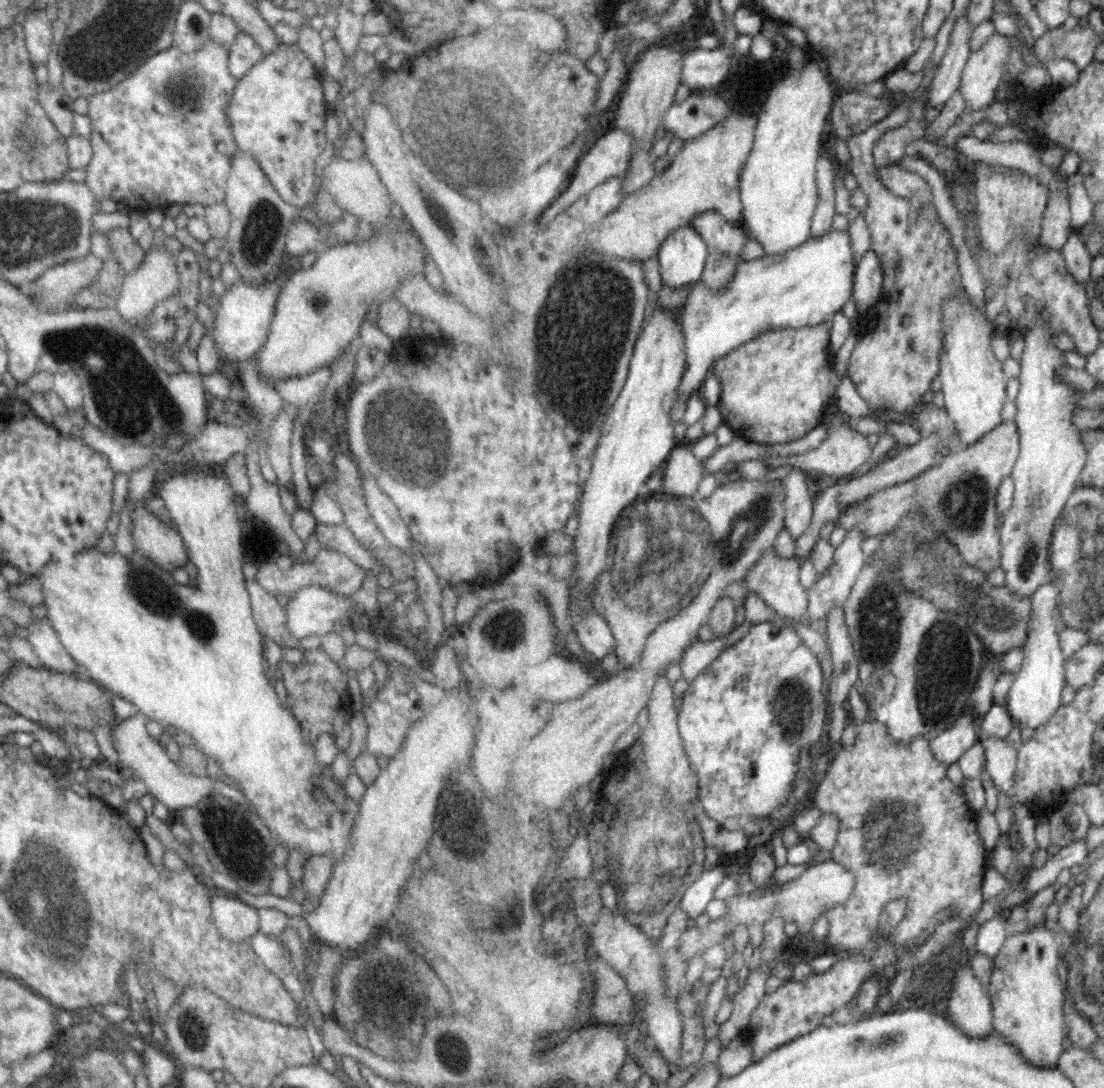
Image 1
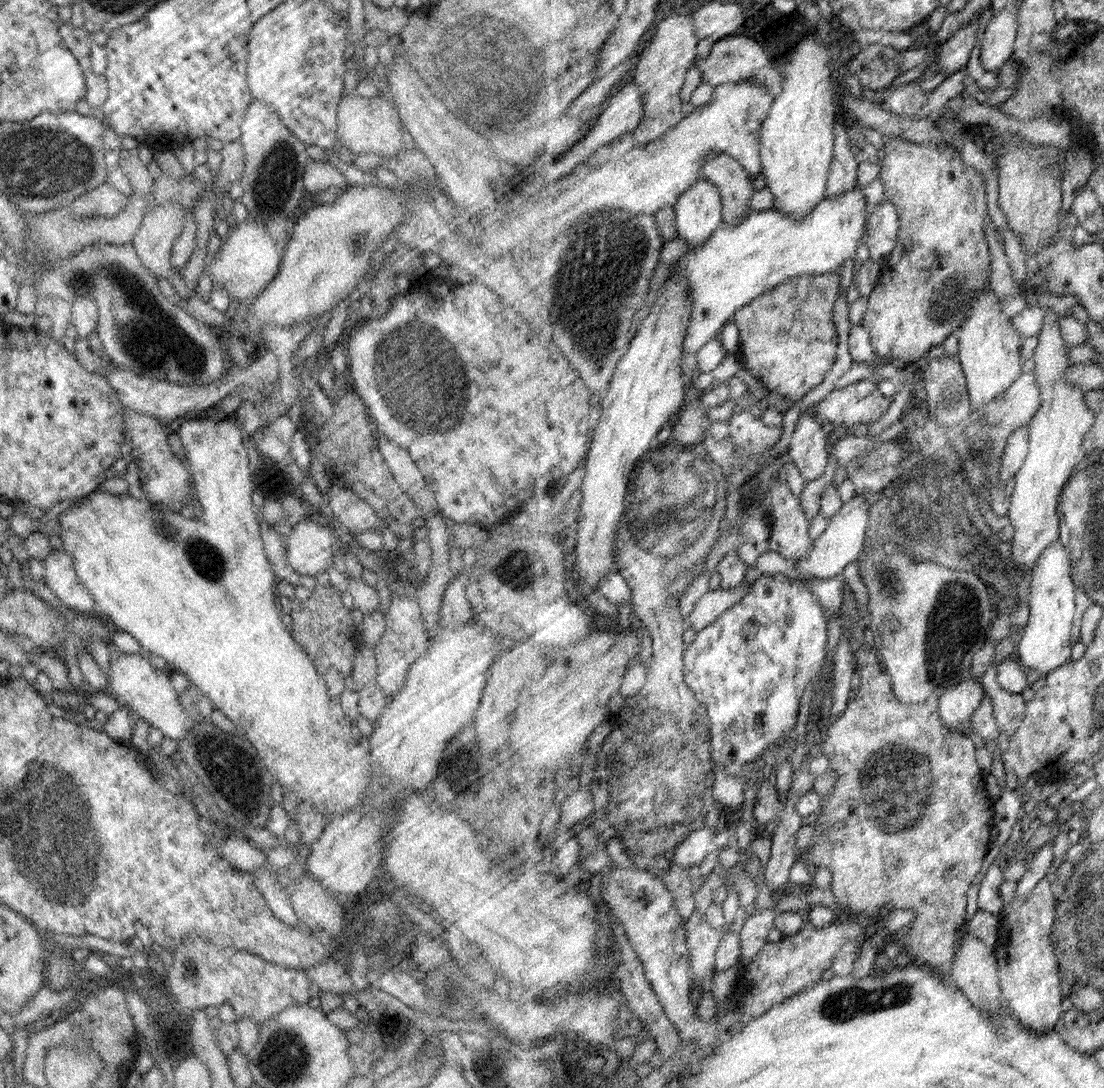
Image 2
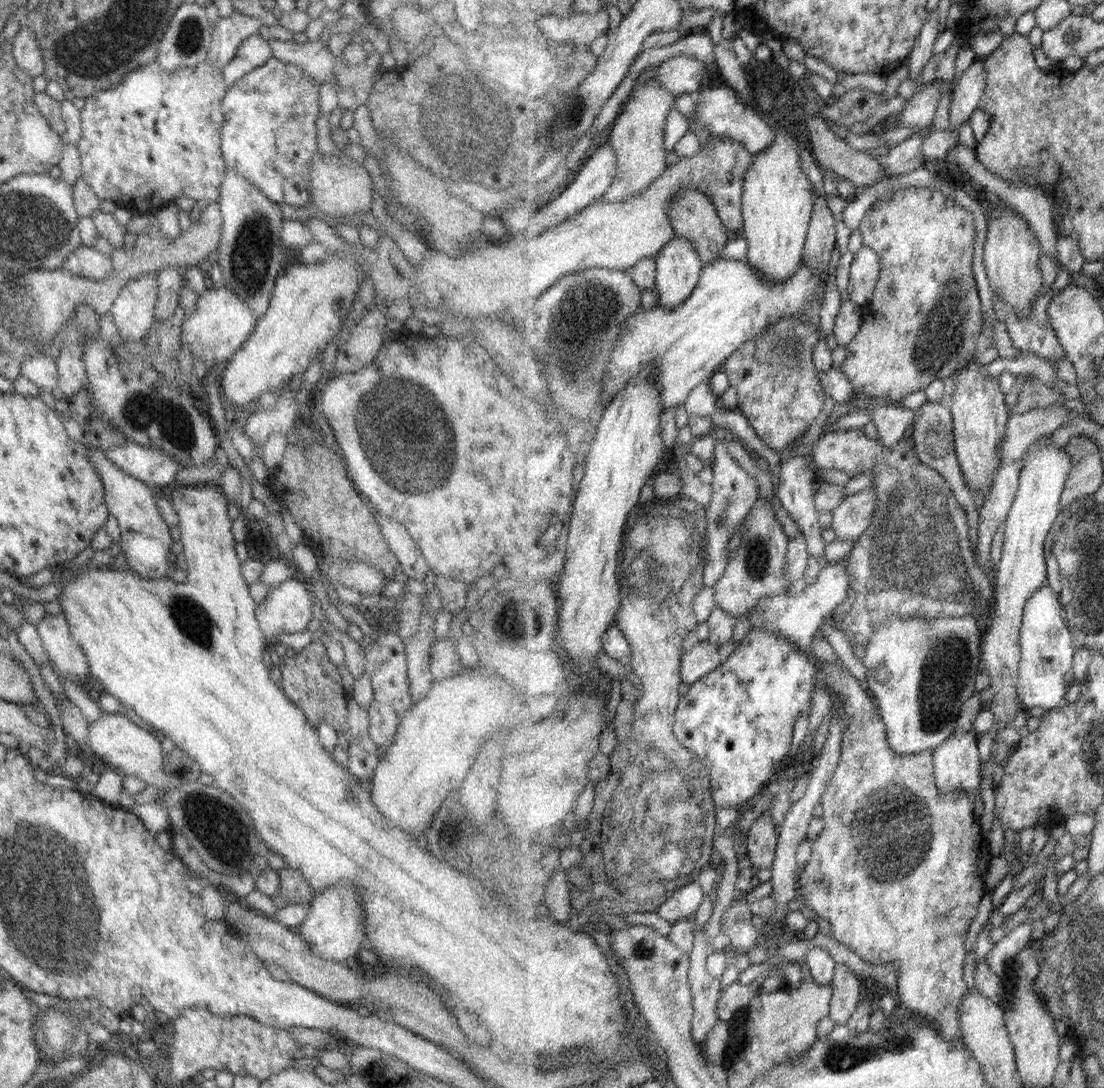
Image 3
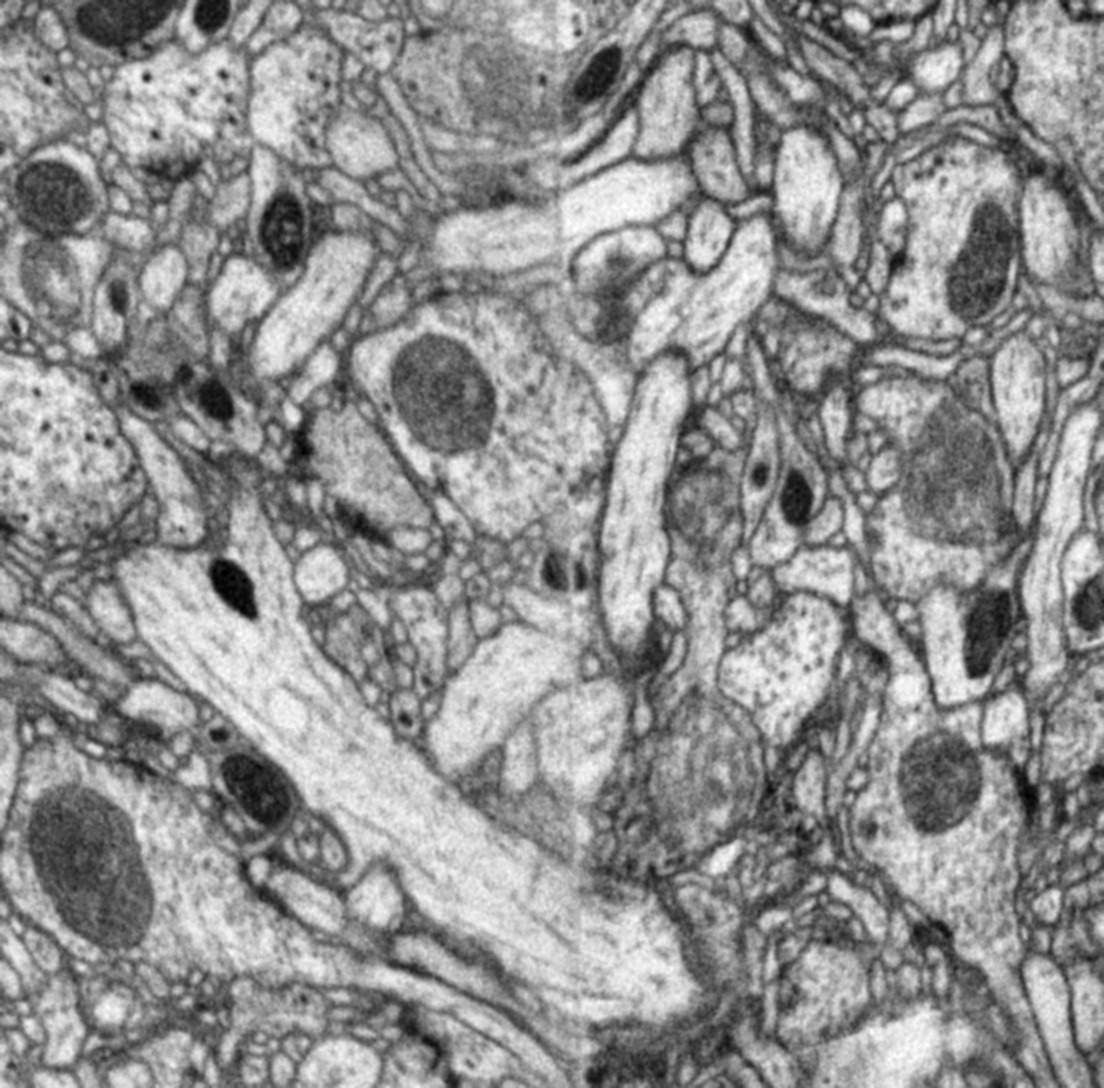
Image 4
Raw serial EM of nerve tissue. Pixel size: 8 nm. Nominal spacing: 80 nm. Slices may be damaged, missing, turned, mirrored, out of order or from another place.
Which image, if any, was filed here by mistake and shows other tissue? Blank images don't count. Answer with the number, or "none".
none

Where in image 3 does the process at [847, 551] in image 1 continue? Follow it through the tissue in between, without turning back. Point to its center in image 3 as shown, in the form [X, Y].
[797, 617]

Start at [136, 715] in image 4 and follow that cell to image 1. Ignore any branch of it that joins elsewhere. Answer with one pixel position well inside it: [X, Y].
[136, 751]

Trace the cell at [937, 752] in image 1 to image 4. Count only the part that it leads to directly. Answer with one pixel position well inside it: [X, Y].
[1006, 728]

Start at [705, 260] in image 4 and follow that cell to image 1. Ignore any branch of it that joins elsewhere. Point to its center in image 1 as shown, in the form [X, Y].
[684, 256]

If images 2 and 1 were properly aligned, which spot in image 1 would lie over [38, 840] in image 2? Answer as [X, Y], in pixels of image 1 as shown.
[35, 907]

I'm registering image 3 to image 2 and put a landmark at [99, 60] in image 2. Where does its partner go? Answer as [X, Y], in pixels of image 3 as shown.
[77, 126]

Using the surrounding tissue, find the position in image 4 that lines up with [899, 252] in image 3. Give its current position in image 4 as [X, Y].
[932, 200]

